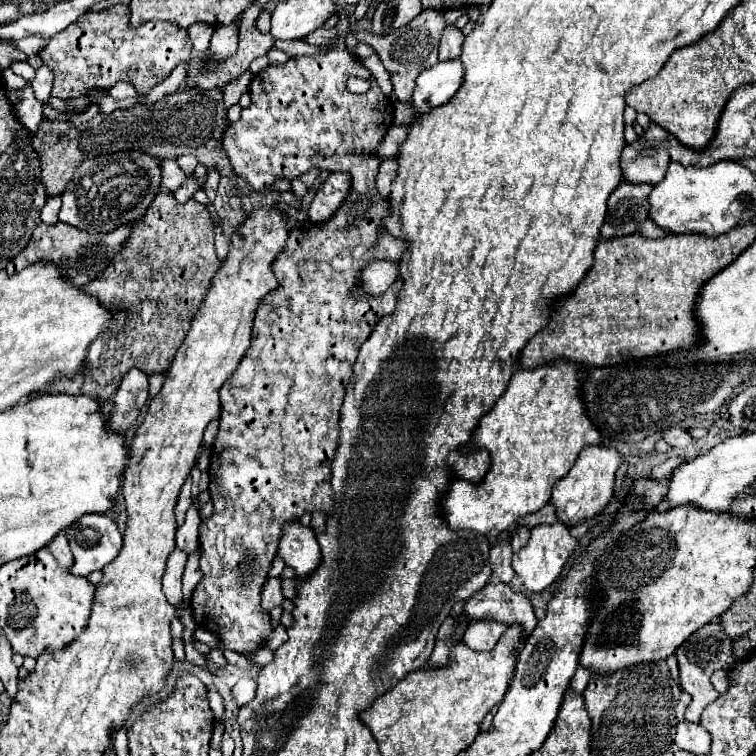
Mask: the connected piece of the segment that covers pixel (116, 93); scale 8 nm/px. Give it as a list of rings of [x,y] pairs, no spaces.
[[[118,81],[118,83],[108,91],[108,95],[112,95],[116,101],[120,101],[120,99],[124,99],[124,97],[136,97],[136,89],[134,89],[134,85],[130,85],[128,81]]]

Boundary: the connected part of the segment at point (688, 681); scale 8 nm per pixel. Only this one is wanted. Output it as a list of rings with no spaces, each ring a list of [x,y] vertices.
[[[708,623],[702,629],[698,629],[696,633],[692,633],[676,651],[678,657],[678,665],[680,665],[680,685],[686,693],[692,695],[692,703],[686,709],[686,719],[692,723],[700,721],[700,713],[702,709],[712,703],[718,693],[714,691],[712,683],[710,683],[710,675],[718,669],[728,669],[734,663],[732,657],[732,639],[726,637],[720,629],[718,623]]]

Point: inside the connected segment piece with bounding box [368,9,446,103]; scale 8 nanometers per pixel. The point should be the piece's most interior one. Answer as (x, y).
(416, 48)

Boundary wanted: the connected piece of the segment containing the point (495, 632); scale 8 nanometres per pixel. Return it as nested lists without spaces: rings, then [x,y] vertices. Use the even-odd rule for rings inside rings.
[[[474,621],[468,625],[462,641],[474,651],[492,651],[506,629],[508,625],[496,621]]]

